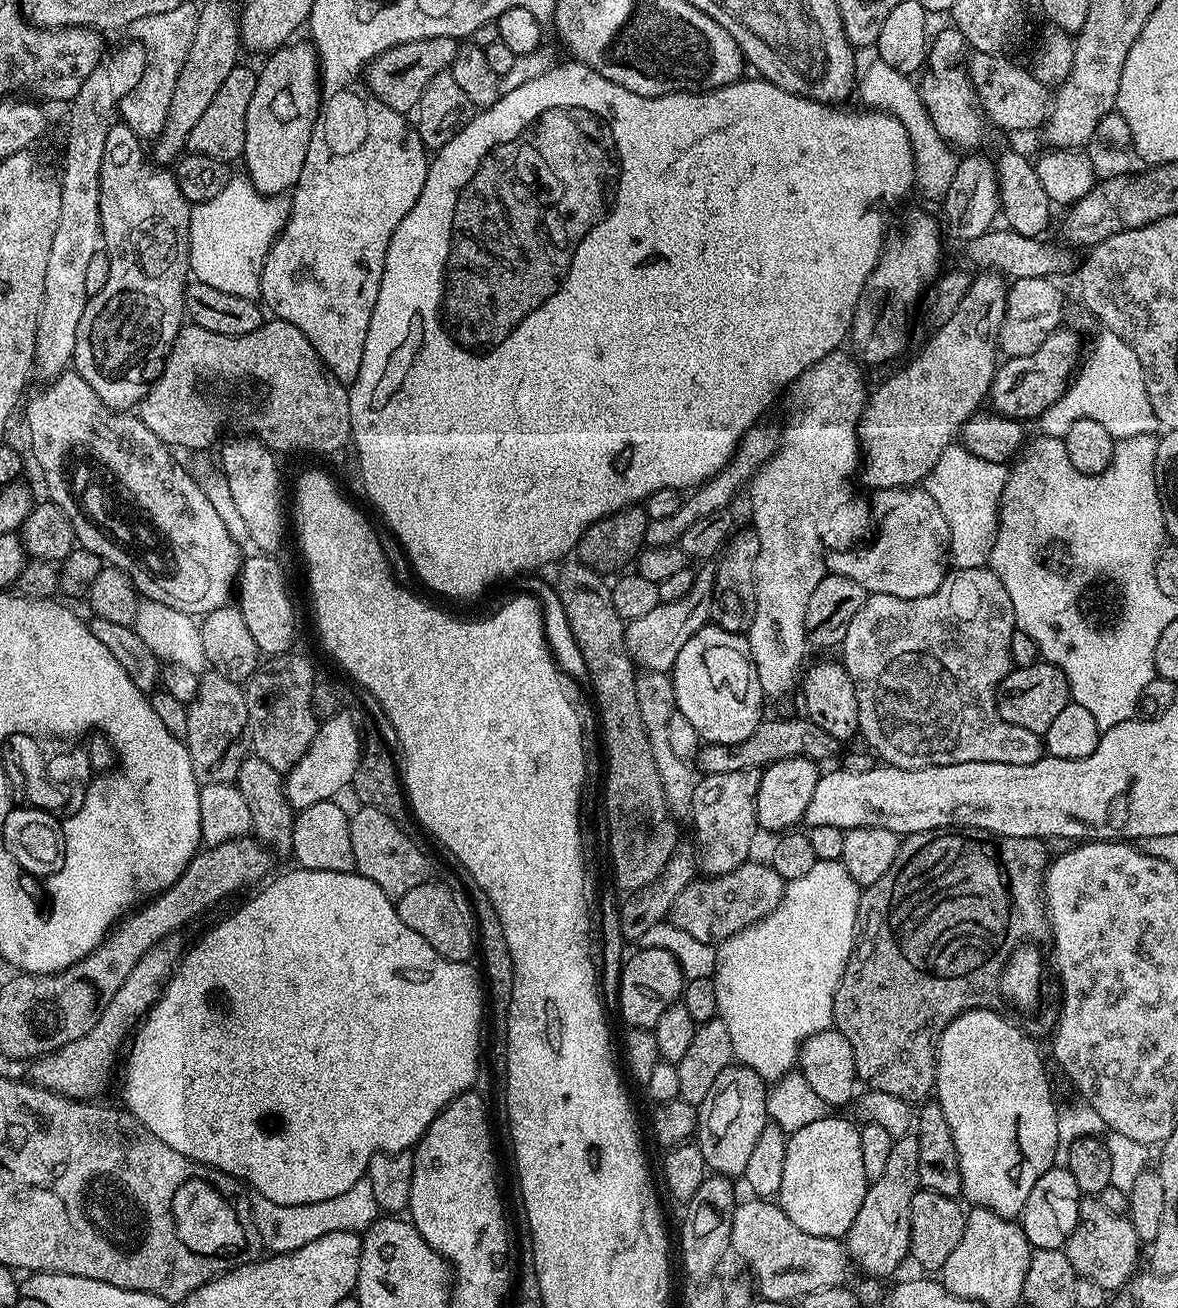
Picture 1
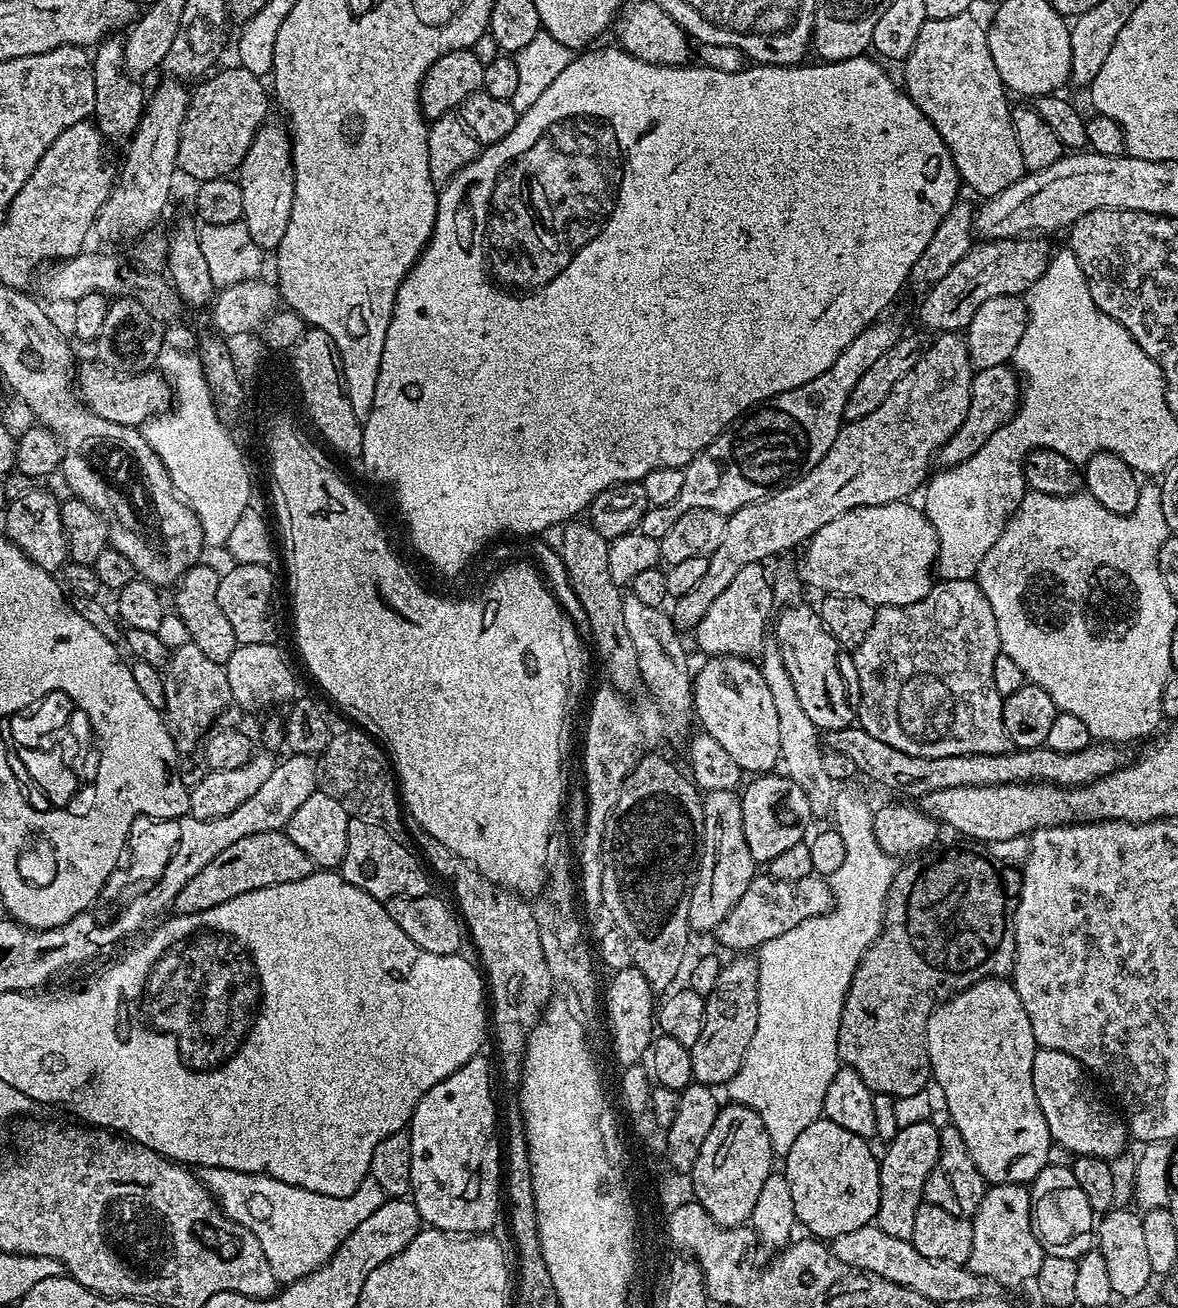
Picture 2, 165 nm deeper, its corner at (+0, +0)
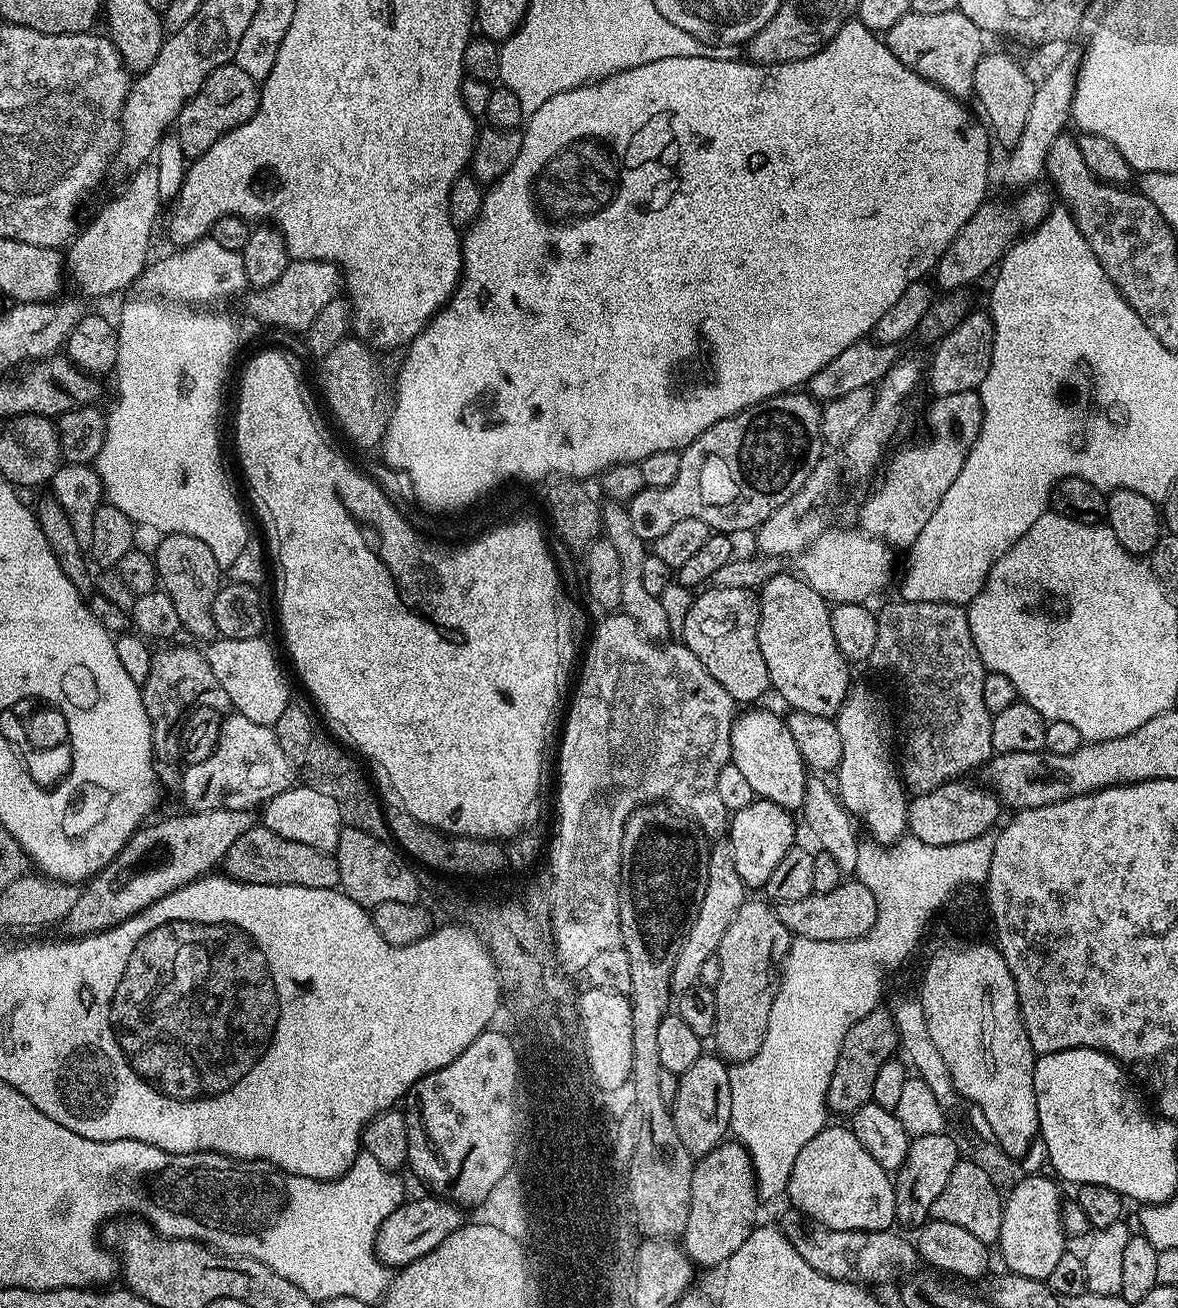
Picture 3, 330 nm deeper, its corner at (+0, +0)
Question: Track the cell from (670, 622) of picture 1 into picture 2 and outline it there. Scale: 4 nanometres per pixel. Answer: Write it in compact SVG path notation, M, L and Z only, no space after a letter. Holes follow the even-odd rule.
M941 332L935 339L932 345L928 344L926 350L921 351L920 359L913 369L898 379L889 397L876 410L857 420L849 420L841 427L838 438L834 438L834 446L826 450L826 458L822 458L814 470L810 470L801 480L793 480L787 486L777 488L765 500L755 500L753 504L742 506L728 516L726 538L722 538L718 550L714 550L714 554L708 557L706 575L698 582L698 586L694 586L694 590L690 590L690 594L675 597L671 605L670 615L677 629L695 630L706 610L710 610L714 598L718 598L718 594L730 586L742 566L767 561L767 556L784 552L795 544L803 545L814 533L822 530L826 522L834 522L834 518L850 510L904 502L911 497L908 496L911 492L921 491L922 485L929 479L932 460L934 464L941 446L955 434L958 426L962 426L966 410L970 410L974 375L968 341L961 333Z

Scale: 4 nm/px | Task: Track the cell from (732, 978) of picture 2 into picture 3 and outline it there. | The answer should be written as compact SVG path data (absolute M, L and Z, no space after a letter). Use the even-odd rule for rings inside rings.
M745 899L738 914L734 914L734 922L730 922L730 926L726 926L726 934L722 934L720 949L715 954L720 959L722 966L722 975L718 977L715 986L716 1001L718 1002L718 1018L714 1033L717 1048L715 1051L728 1062L752 1060L754 1054L758 1054L758 1050L766 1038L774 998L780 988L782 965L788 957L788 951L794 939L788 927L782 922L779 911L771 903L760 900Z

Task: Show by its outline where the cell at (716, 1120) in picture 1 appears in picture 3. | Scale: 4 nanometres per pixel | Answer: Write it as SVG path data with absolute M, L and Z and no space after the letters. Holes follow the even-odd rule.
M725 1142L695 1161L690 1182L690 1218L682 1233L684 1253L693 1265L704 1268L723 1266L746 1242L756 1220L755 1166L747 1149L739 1142Z

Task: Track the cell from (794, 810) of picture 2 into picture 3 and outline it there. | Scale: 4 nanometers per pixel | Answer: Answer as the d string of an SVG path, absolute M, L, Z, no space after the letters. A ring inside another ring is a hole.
M759 798L753 800L750 806L731 813L726 840L732 850L738 878L742 878L745 889L763 889L774 866L778 866L778 861L797 843L796 824L792 821L792 816L789 809Z

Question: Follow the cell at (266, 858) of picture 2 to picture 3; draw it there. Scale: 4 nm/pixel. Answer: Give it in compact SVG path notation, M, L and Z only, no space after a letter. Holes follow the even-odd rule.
M249 826L246 834L226 850L222 861L222 868L231 879L241 880L244 884L265 884L266 886L306 886L314 890L326 890L327 888L340 888L340 874L335 855L322 850L314 850L314 846L302 846L302 842L290 842L290 838L282 838L282 834L274 834L274 830L263 826Z

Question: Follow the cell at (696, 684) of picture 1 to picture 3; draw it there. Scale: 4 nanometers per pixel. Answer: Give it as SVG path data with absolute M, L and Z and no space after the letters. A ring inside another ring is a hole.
M755 708L741 711L732 724L731 763L742 770L743 776L750 782L750 790L754 790L757 798L769 800L789 810L803 809L810 772L802 754L798 754L798 745L794 743L785 717L775 716L764 708Z

